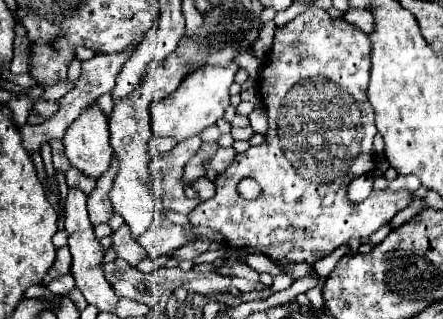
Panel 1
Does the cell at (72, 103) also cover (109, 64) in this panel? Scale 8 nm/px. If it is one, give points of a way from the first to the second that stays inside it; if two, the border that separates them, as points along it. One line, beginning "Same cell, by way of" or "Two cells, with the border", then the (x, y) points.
Same cell, by way of (102, 90)

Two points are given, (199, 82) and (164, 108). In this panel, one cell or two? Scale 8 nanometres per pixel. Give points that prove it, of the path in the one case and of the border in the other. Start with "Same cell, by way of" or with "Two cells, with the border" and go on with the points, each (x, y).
Same cell, by way of (183, 100)

